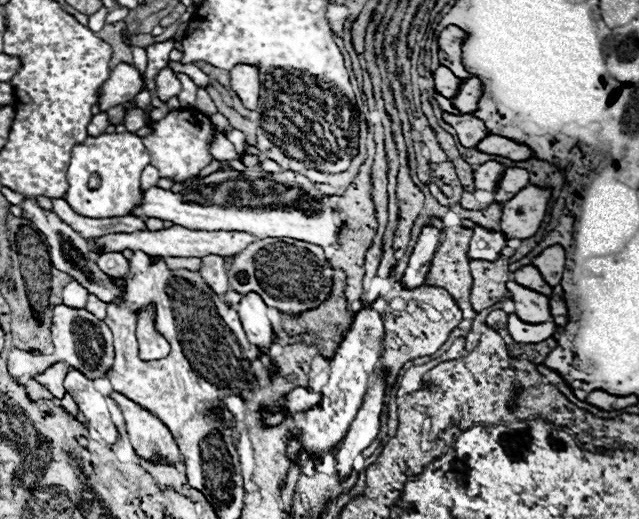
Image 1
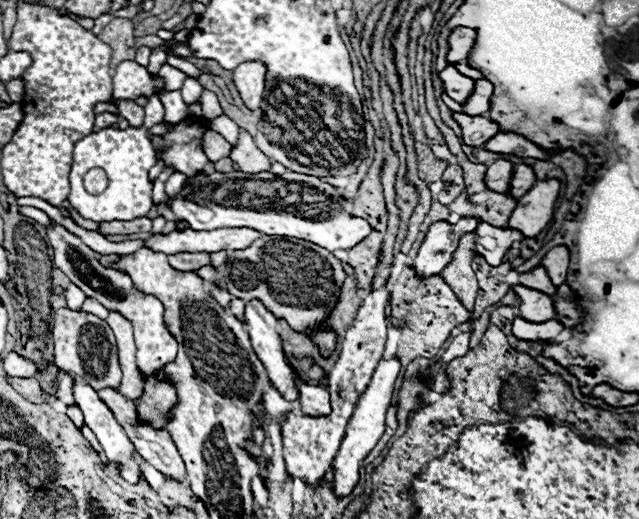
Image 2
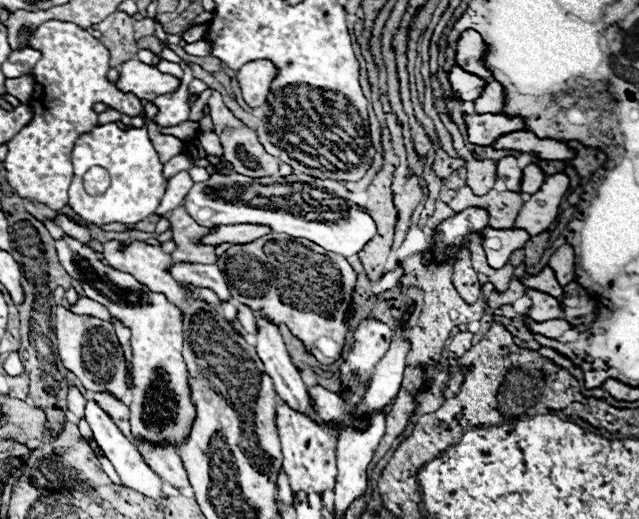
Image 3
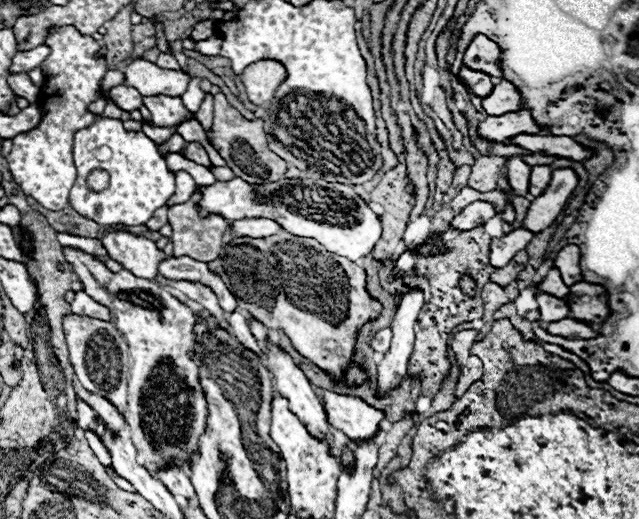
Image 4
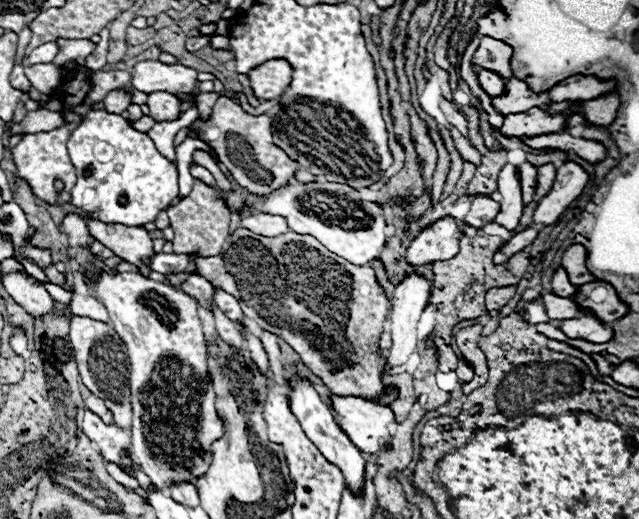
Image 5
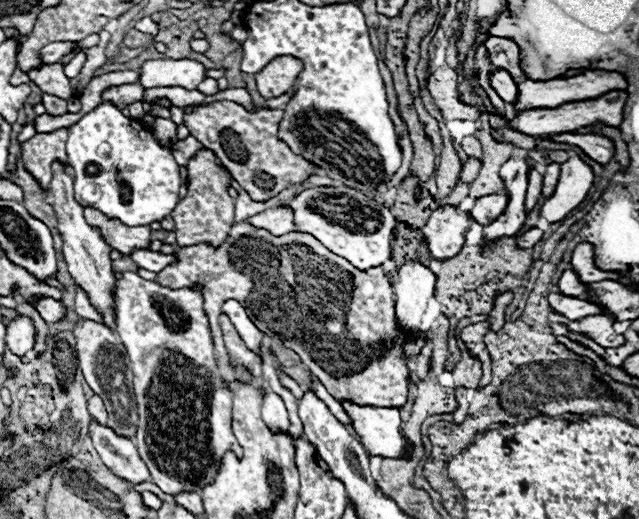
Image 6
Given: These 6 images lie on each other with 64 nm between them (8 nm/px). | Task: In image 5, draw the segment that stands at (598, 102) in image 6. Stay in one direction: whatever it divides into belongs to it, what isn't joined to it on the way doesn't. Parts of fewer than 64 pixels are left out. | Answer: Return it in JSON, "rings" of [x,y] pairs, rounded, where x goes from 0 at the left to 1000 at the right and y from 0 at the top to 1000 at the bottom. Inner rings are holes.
{"rings":[[[951,181],[948,189],[933,189],[933,193],[920,193],[911,204],[905,204],[908,216],[914,216],[914,224],[939,243],[948,243],[961,231],[964,212],[970,204],[970,189],[964,181]],[[829,208],[814,220],[789,224],[779,254],[786,262],[842,262],[848,254],[876,254],[883,243],[879,224],[858,224],[845,208]]]}

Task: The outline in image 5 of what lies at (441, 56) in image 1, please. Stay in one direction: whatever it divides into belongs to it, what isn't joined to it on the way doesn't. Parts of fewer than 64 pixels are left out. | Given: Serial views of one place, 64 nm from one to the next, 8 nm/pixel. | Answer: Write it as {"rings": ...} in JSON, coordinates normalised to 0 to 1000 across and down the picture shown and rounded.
{"rings":[[[754,69],[751,89],[745,92],[745,100],[739,108],[739,127],[776,139],[786,150],[792,143],[786,135],[789,116],[798,116],[798,108],[801,108],[801,92],[795,85],[786,85],[782,77],[773,77],[767,69]]]}

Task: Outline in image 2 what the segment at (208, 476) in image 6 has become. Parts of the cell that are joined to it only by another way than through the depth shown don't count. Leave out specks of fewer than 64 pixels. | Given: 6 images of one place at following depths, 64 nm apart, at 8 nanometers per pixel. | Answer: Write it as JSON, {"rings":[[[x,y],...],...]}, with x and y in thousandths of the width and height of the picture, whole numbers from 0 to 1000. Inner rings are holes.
{"rings":[[[78,424],[78,432],[81,435],[72,439],[72,451],[75,451],[75,466],[85,482],[85,513],[94,516],[125,559],[131,559],[135,570],[150,574],[169,597],[182,597],[182,601],[194,605],[200,617],[207,617],[210,659],[213,659],[213,697],[216,697],[219,713],[225,721],[238,721],[254,701],[272,694],[279,663],[254,620],[257,593],[250,590],[250,578],[244,578],[241,570],[225,570],[225,566],[213,563],[200,528],[163,516],[153,505],[153,497],[147,493],[150,486],[141,482],[119,451],[106,447],[100,435],[88,432],[85,424]],[[235,728],[225,740],[225,763],[216,771],[216,802],[235,809],[241,821],[260,817],[260,790],[275,775],[275,751],[266,740]]]}

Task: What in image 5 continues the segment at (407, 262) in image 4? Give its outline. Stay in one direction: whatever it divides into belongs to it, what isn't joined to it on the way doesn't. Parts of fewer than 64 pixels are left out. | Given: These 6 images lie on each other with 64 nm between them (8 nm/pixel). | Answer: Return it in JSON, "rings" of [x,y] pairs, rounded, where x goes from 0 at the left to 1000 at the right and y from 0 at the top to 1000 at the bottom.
{"rings":[[[704,416],[673,432],[642,470],[635,486],[635,505],[642,513],[657,513],[664,505],[701,501],[714,493],[717,459],[710,459],[710,447],[717,447],[717,432]]]}

